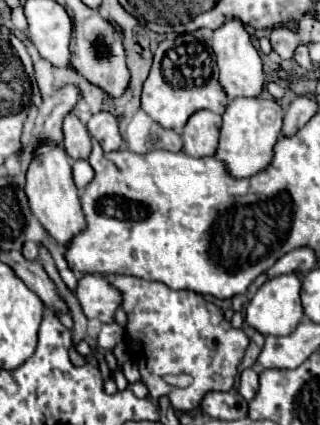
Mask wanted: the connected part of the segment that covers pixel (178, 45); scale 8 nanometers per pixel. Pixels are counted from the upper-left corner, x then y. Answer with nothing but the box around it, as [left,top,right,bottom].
[141,34,229,132]

